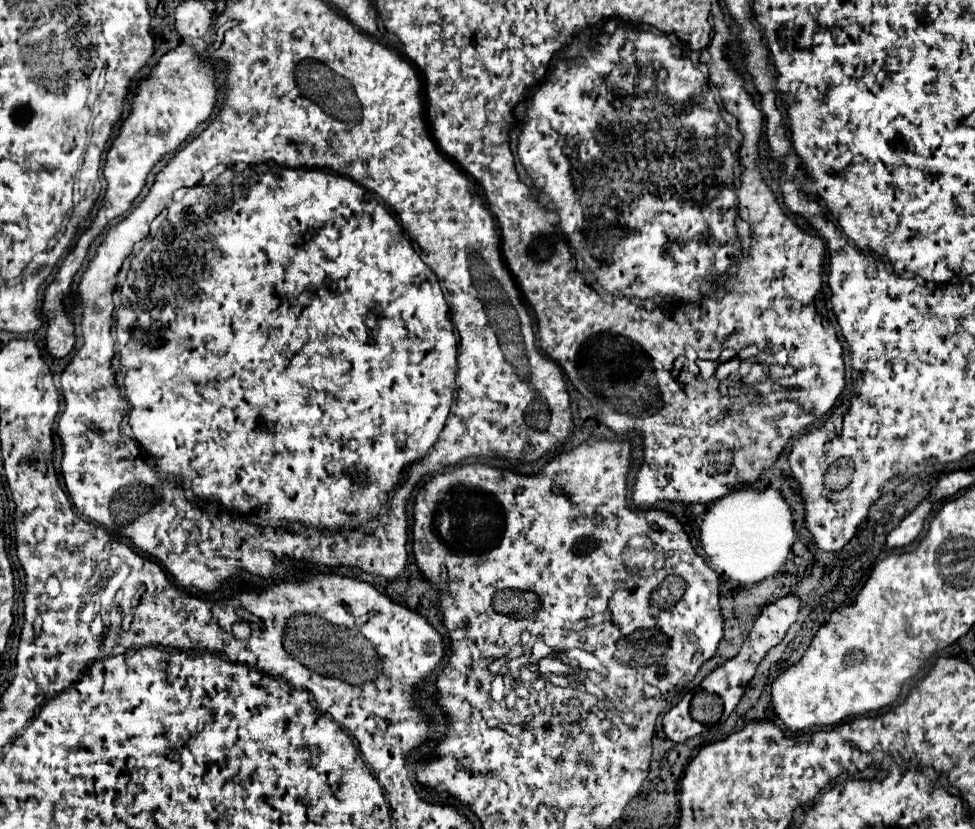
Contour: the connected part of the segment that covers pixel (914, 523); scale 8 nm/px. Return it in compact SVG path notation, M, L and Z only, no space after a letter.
M916 506L900 524L886 537L886 545L890 548L904 548L912 544L924 528L924 520L930 514L930 506Z

